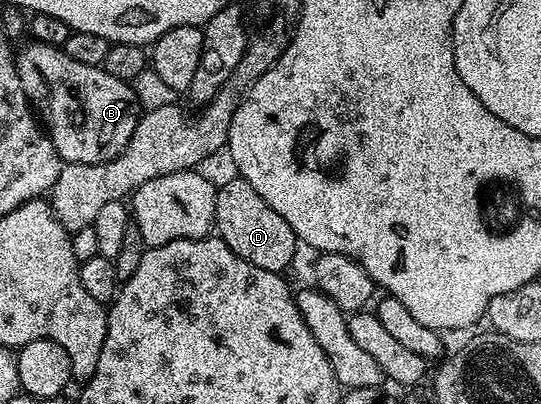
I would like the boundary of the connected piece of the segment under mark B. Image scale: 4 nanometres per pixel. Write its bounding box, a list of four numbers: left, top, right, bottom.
[17,43,141,165]

